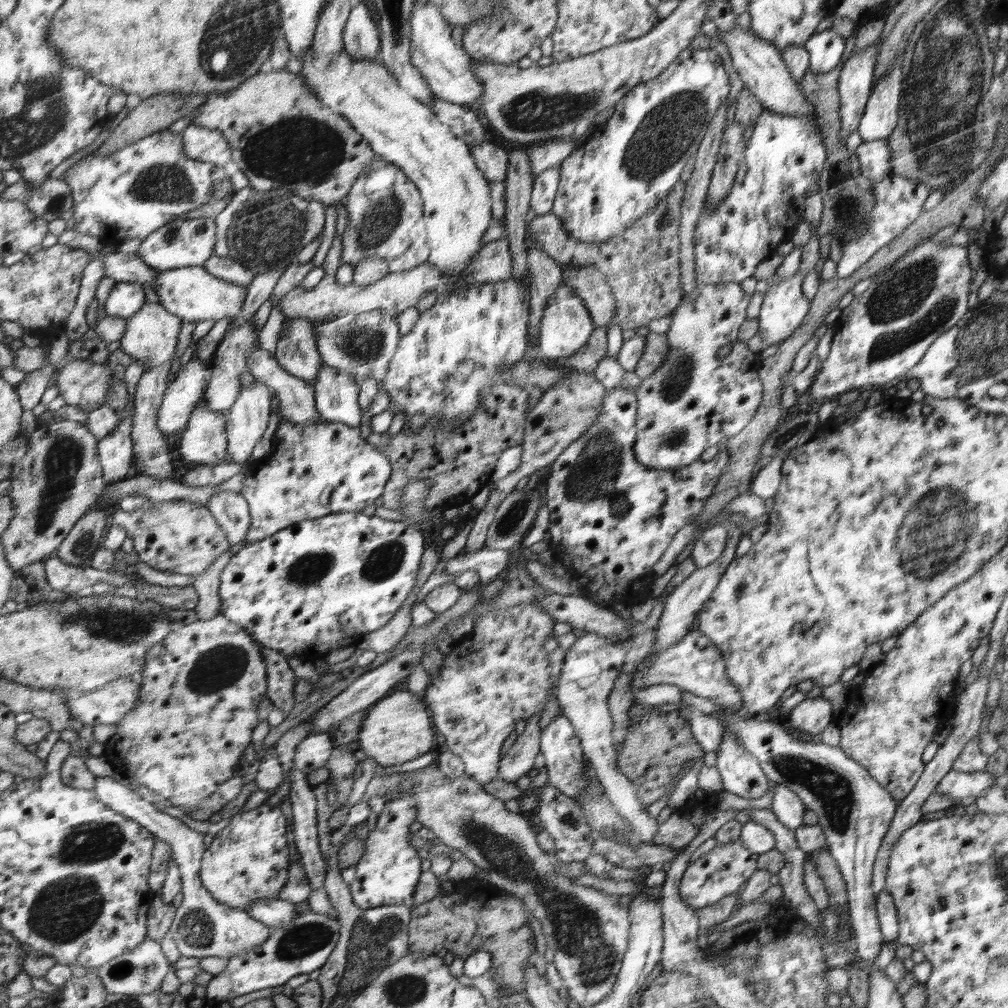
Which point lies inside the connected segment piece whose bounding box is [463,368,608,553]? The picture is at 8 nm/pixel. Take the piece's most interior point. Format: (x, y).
(565, 411)

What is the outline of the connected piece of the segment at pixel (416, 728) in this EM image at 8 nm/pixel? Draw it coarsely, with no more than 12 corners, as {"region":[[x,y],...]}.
{"region":[[409,690],[377,702],[355,743],[379,766],[434,746],[432,710]]}

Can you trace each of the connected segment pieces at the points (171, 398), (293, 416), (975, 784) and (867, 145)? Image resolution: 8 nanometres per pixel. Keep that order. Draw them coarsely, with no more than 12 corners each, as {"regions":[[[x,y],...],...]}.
{"regions":[[[180,366],[157,414],[165,435],[181,434],[205,393],[209,368]],[[258,336],[246,370],[279,400],[292,424],[323,422],[315,388],[278,365]],[[950,769],[933,792],[960,800],[994,785],[985,770]],[[886,139],[863,141],[851,154],[863,182],[875,186],[889,176]]]}

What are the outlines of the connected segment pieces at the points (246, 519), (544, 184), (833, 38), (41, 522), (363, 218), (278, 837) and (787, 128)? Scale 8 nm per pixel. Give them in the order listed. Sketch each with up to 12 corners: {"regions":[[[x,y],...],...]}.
{"regions":[[[220,491],[207,507],[232,545],[251,525],[249,504],[240,493]],[[560,168],[534,179],[529,210],[538,216],[553,209]],[[834,28],[803,44],[819,76],[840,62],[844,41]],[[80,421],[13,467],[1,538],[16,571],[57,556],[108,482]],[[375,155],[344,200],[340,264],[430,258],[422,194]],[[263,803],[213,836],[199,877],[246,910],[288,880],[286,816]],[[764,111],[694,227],[698,285],[741,283],[796,238],[826,148]]]}

